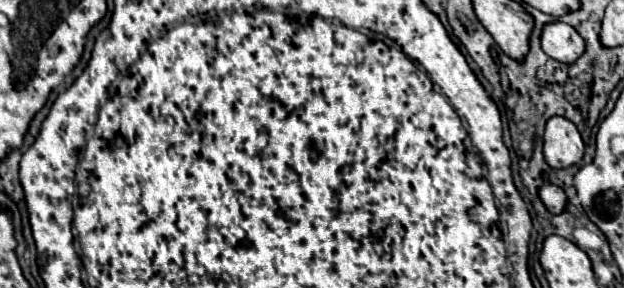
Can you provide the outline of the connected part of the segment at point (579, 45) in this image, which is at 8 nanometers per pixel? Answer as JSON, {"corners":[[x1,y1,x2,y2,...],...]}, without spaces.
{"corners":[[561,21,543,25,541,47,549,57,561,63,573,63,585,51,585,43,581,35,571,25]]}

